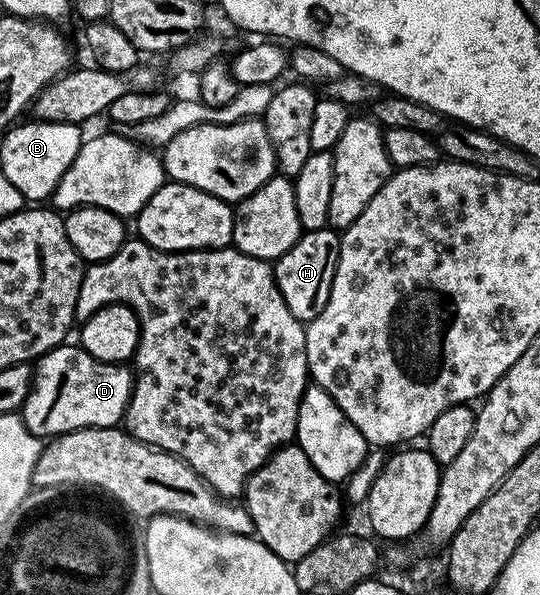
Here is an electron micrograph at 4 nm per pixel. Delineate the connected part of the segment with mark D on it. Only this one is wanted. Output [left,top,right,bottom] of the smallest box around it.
[20,343,134,438]

